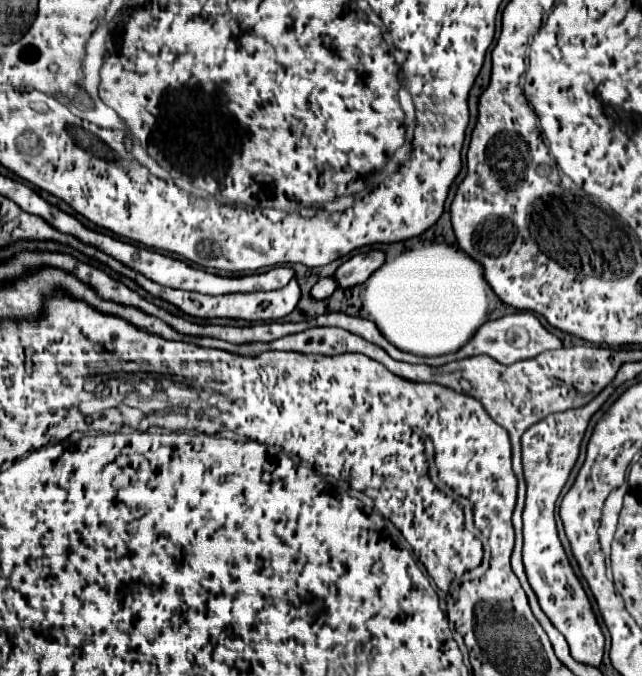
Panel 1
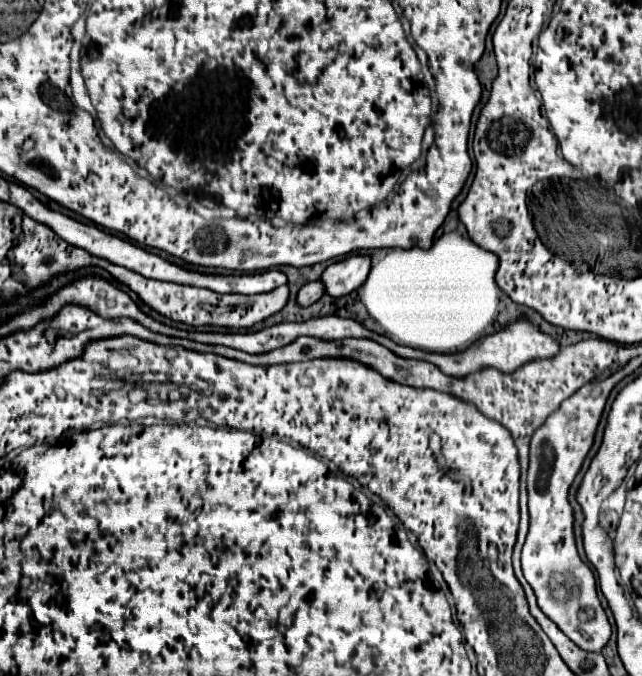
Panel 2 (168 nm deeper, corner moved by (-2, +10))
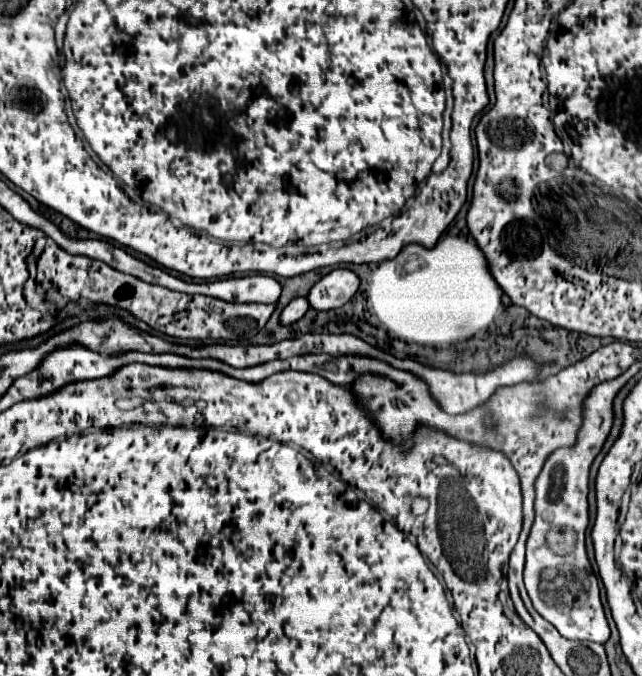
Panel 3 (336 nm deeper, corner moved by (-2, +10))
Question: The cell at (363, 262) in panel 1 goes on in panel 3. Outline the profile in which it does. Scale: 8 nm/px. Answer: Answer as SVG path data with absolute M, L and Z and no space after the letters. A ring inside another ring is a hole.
M335 269L327 273L309 291L307 301L315 311L331 311L345 305L357 291L359 277L349 269Z

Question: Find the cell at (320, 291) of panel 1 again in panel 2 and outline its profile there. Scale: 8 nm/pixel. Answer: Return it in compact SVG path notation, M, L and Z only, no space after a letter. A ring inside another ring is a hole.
M317 279L317 281L311 281L311 283L307 283L307 285L301 287L301 291L299 291L299 295L297 295L297 301L299 301L299 305L307 307L307 305L315 303L317 299L321 299L323 293L325 293L323 281Z

